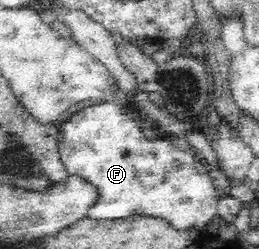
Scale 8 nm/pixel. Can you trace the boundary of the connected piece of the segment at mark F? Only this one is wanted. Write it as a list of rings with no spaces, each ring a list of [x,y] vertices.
[[[121,104],[84,105],[75,109],[58,125],[57,141],[60,160],[68,175],[79,176],[96,187],[96,200],[87,213],[90,218],[111,221],[129,216],[153,217],[168,221],[173,229],[185,232],[189,229],[204,231],[205,225],[218,215],[219,197],[207,164],[190,150],[177,148],[167,138],[147,139],[141,124],[127,115]]]

